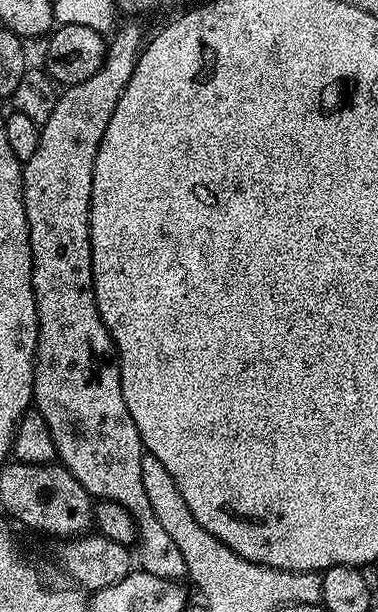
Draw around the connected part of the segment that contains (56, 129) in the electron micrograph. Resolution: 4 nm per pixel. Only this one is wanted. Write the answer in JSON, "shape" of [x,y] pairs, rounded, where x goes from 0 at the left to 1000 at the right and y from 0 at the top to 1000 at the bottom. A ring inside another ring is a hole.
{"shape":[[[325,41],[286,62],[278,101],[262,116],[251,116],[241,129],[220,129],[220,136],[180,141],[153,157],[135,194],[108,206],[103,242],[77,263],[63,265],[56,279],[98,503],[87,662],[103,678],[124,685],[124,704],[135,704],[151,753],[209,783],[235,810],[257,819],[315,822],[347,835],[362,856],[368,889],[357,897],[357,917],[373,922],[365,923],[370,935],[479,953],[500,941],[495,920],[484,920],[484,907],[452,874],[442,874],[421,848],[410,848],[410,835],[399,835],[389,802],[378,797],[378,735],[357,685],[347,685],[347,672],[336,672],[336,658],[325,658],[317,588],[304,593],[204,593],[204,609],[193,613],[183,606],[193,596],[188,560],[177,560],[188,557],[188,521],[209,521],[193,528],[204,528],[214,547],[230,551],[214,560],[257,574],[246,583],[312,583],[310,565],[299,562],[251,495],[235,333],[251,253],[272,214],[283,214],[283,201],[294,201],[294,188],[304,188],[304,168],[315,168],[378,78],[370,44]]]}

